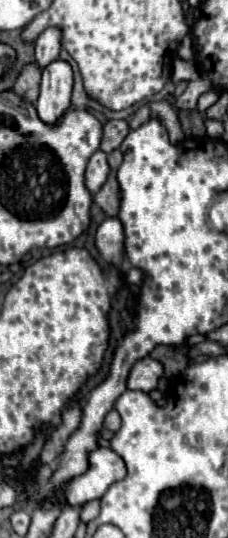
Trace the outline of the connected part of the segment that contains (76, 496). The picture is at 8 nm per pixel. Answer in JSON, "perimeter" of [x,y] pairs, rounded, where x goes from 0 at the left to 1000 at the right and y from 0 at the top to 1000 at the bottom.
{"perimeter":[[[421,833],[386,840],[386,874],[342,888],[298,892],[254,918],[228,918],[175,933],[184,944],[219,944],[246,937],[298,941],[368,941],[404,929],[439,929],[456,914],[553,885],[544,855],[482,833]]]}

